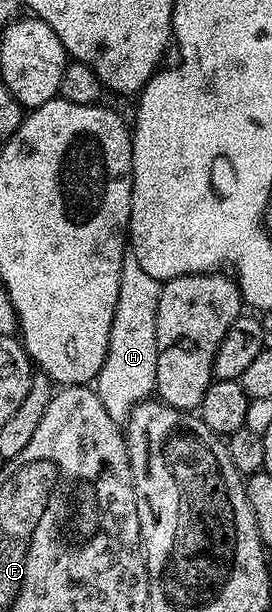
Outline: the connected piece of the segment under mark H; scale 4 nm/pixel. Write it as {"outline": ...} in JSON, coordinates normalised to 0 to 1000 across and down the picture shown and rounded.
{"outline":[[[467,415],[449,425],[441,480],[426,487],[426,513],[412,520],[412,546],[397,552],[397,578],[353,623],[353,639],[412,690],[460,694],[504,660],[570,645],[574,631],[574,513],[596,464],[533,444],[500,422]]]}

